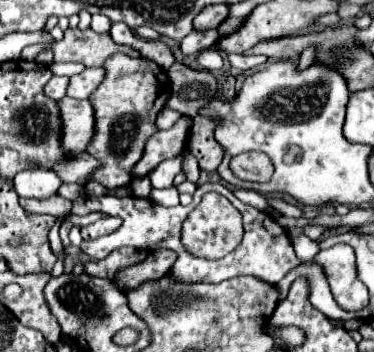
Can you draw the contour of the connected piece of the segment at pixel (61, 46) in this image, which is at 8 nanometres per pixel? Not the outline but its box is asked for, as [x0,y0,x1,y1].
[21,29,135,67]

